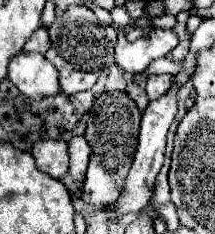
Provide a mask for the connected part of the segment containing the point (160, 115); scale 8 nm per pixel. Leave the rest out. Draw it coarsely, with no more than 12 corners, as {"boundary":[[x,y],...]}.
{"boundary":[[180,83],[142,113],[116,217],[142,213],[164,161]]}

